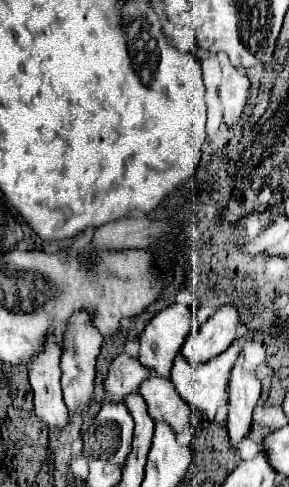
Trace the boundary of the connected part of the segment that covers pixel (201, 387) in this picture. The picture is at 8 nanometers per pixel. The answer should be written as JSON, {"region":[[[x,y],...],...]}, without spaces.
{"region":[[[247,331],[247,335],[235,339],[235,341],[229,345],[227,351],[219,353],[215,359],[209,359],[207,363],[195,365],[195,367],[190,366],[181,354],[177,355],[175,365],[173,365],[173,369],[171,369],[171,381],[173,381],[175,389],[179,391],[179,395],[181,395],[195,411],[199,411],[205,421],[213,421],[213,417],[215,417],[215,413],[219,411],[219,407],[227,405],[227,401],[229,401],[229,395],[227,395],[227,379],[229,379],[231,367],[235,365],[237,357],[241,355],[243,345],[245,345],[247,341],[251,341],[255,335],[257,335],[257,331]]]}

